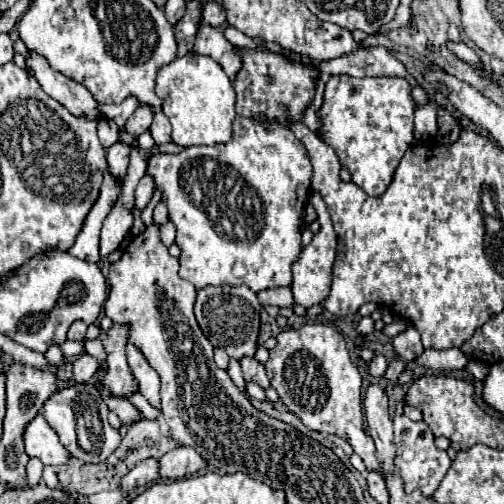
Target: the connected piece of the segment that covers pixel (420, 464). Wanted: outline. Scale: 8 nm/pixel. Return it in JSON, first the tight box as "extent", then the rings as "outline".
{"extent":[392,415,450,497],"outline":[[[394,415],[392,421],[394,421],[394,443],[396,443],[394,463],[398,467],[398,475],[404,479],[406,493],[420,489],[426,497],[432,497],[450,469],[450,457],[446,455],[446,451],[440,451],[434,445],[434,435],[424,421],[414,423],[406,415]]]}

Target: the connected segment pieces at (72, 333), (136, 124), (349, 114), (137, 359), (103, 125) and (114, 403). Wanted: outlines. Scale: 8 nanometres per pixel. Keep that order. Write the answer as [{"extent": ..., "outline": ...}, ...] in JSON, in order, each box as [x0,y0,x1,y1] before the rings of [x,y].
[{"extent":[68,321,86,341],"outline":[[[74,321],[68,329],[68,339],[72,341],[84,341],[84,335],[86,335],[86,323],[84,321]]]},{"extent":[126,105,152,137],"outline":[[[138,105],[138,109],[134,111],[134,115],[126,121],[126,131],[134,137],[146,133],[152,125],[152,109],[148,105]]]},{"extent":[316,75,416,197],"outline":[[[330,75],[324,89],[324,103],[316,115],[320,119],[320,139],[336,151],[340,163],[350,171],[352,181],[368,195],[376,197],[388,189],[400,159],[414,141],[414,111],[416,107],[412,103],[412,87],[406,79]]]},{"extent":[126,343,160,409],"outline":[[[128,343],[126,351],[128,351],[128,365],[130,365],[134,377],[138,379],[140,393],[148,399],[148,403],[150,403],[152,407],[160,409],[160,377],[158,377],[156,371],[148,365],[148,361],[146,361],[144,355],[140,353],[140,349],[136,349],[132,343]]]},{"extent":[98,119,118,149],"outline":[[[98,119],[98,139],[106,149],[118,141],[118,127],[112,123],[112,119]]]},{"extent":[104,395,142,425],"outline":[[[104,395],[104,403],[108,405],[110,411],[114,411],[122,425],[132,425],[136,423],[136,419],[142,419],[140,411],[128,401],[128,399],[120,399],[120,397],[112,397],[112,395]]]}]

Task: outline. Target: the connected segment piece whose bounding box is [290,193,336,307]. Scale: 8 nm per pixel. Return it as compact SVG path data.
M312 193L310 203L314 205L316 213L318 213L318 223L320 223L320 231L316 233L316 237L312 239L312 243L308 247L302 249L302 253L298 255L296 263L292 263L292 273L294 273L294 281L290 285L292 293L294 293L294 301L298 305L304 307L312 307L316 303L322 303L328 297L330 291L330 281L332 281L332 263L336 257L336 233L326 209L324 199L320 197L320 193Z

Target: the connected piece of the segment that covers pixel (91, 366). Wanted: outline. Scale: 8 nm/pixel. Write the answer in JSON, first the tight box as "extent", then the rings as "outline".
{"extent":[72,353,100,383],"outline":[[[82,353],[82,355],[72,363],[74,381],[76,381],[76,383],[92,383],[98,367],[100,367],[98,359],[90,357],[88,353]]]}

